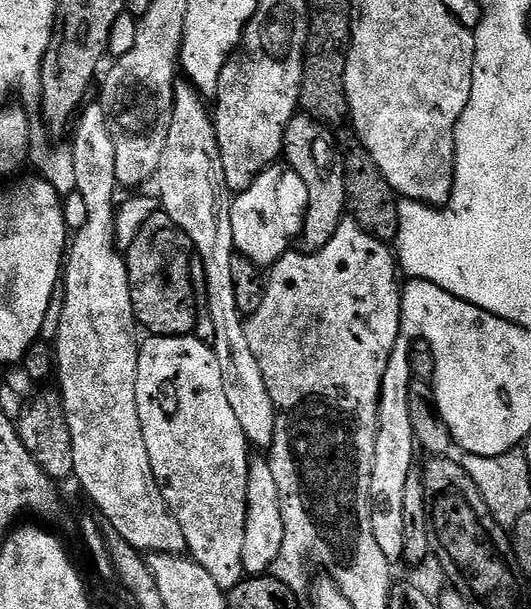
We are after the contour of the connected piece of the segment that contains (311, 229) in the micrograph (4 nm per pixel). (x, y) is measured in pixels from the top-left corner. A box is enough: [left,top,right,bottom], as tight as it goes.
[283,112,348,251]

